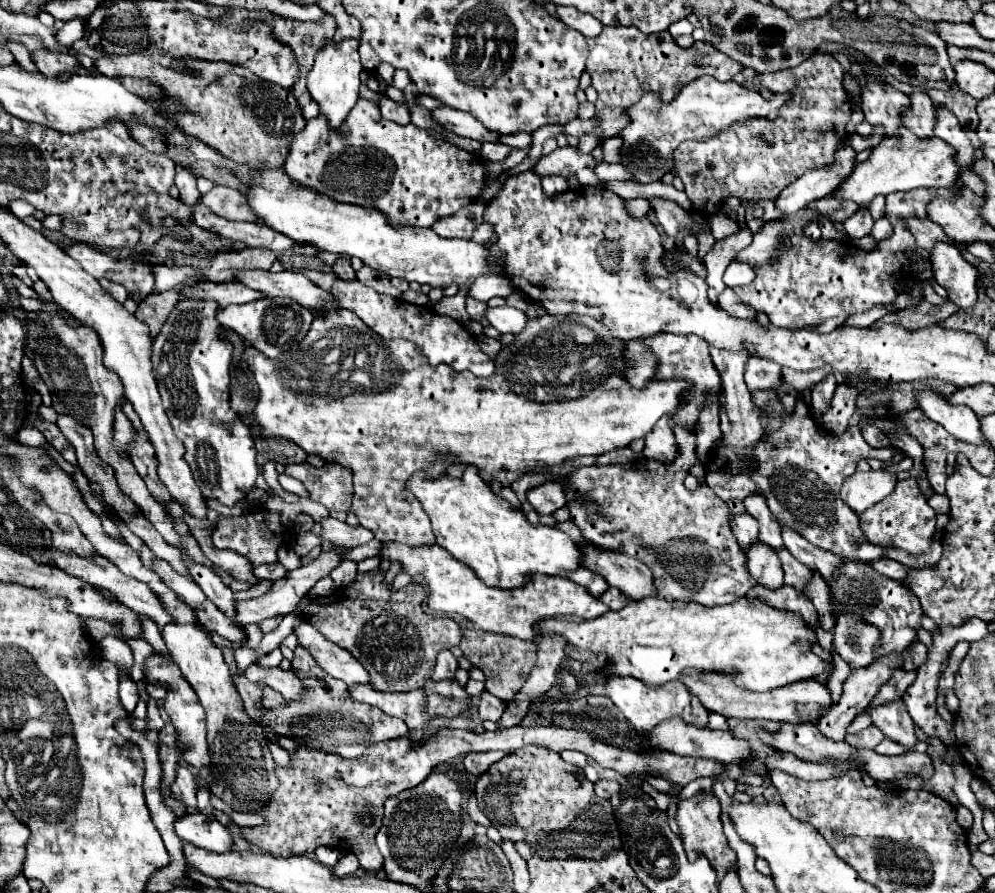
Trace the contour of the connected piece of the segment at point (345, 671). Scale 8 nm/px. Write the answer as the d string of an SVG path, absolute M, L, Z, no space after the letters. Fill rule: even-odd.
M301 623L295 627L295 635L303 647L311 651L311 655L317 659L319 667L327 671L331 677L337 677L347 683L347 687L355 685L371 685L369 673L347 653L345 649L339 649L339 645L319 637L319 631L311 623Z

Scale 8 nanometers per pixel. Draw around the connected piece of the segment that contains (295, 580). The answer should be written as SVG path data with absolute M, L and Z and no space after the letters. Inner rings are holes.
M335 547L333 551L327 551L327 553L321 553L313 563L309 565L303 565L299 569L293 569L293 571L287 571L287 575L279 581L273 583L271 591L267 591L265 595L257 597L257 599L249 599L249 601L237 601L235 609L237 609L237 621L241 625L249 625L249 623L259 623L267 617L277 617L277 615L287 615L287 613L293 613L297 611L299 607L299 601L303 599L303 595L323 577L329 575L331 569L335 569L339 565L339 555L343 553L343 549Z

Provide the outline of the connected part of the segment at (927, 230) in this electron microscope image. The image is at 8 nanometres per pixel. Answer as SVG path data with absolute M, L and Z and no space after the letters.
M911 221L911 229L915 229L915 235L919 237L919 247L925 251L933 251L933 247L937 243L947 243L947 245L955 245L961 253L967 253L967 245L963 243L955 243L953 239L949 239L945 235L945 231L941 229L941 225L933 223L933 221Z

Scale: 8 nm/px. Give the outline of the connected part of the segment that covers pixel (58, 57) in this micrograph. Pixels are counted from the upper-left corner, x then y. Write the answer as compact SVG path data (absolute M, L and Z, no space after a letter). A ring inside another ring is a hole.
M49 49L35 51L31 55L37 69L47 77L65 77L65 75L87 75L87 77L99 77L101 73L97 69L85 69L77 63L77 59L71 53L57 53Z

